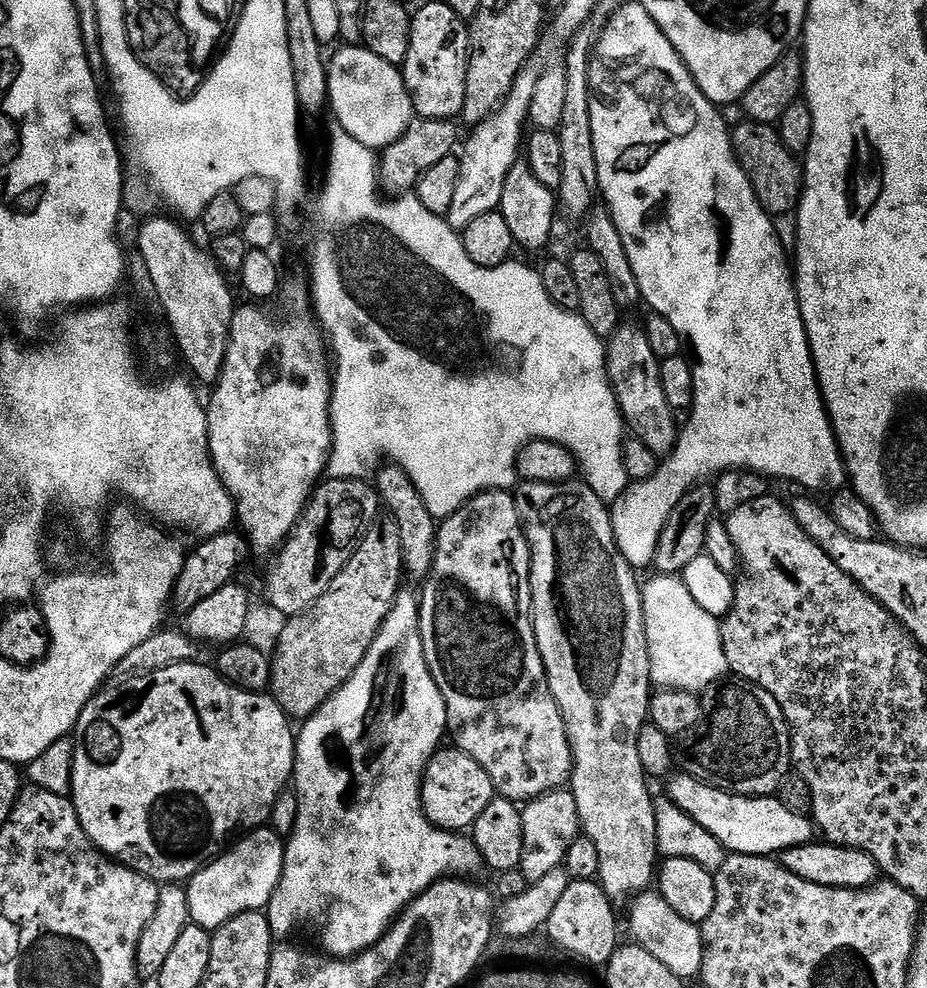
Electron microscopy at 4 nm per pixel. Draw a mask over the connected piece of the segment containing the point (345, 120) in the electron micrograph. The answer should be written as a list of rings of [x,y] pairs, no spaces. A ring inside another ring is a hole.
[[[340,46],[327,61],[328,66],[328,103],[331,112],[336,114],[339,127],[358,142],[373,150],[389,148],[414,123],[412,95],[404,81],[404,73],[397,65],[386,62],[366,46]]]

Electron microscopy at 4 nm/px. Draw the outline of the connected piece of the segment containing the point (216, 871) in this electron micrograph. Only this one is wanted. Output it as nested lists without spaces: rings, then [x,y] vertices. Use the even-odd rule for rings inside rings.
[[[261,826],[249,831],[243,839],[233,843],[227,851],[204,865],[199,872],[195,872],[186,884],[191,923],[215,930],[238,914],[267,909],[282,878],[285,847],[285,841],[279,832],[271,827]]]

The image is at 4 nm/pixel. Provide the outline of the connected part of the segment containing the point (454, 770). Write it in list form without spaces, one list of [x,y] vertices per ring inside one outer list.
[[[455,746],[441,747],[424,772],[424,812],[428,821],[452,834],[471,829],[478,814],[482,814],[482,810],[486,810],[497,796],[490,774],[470,754]]]

